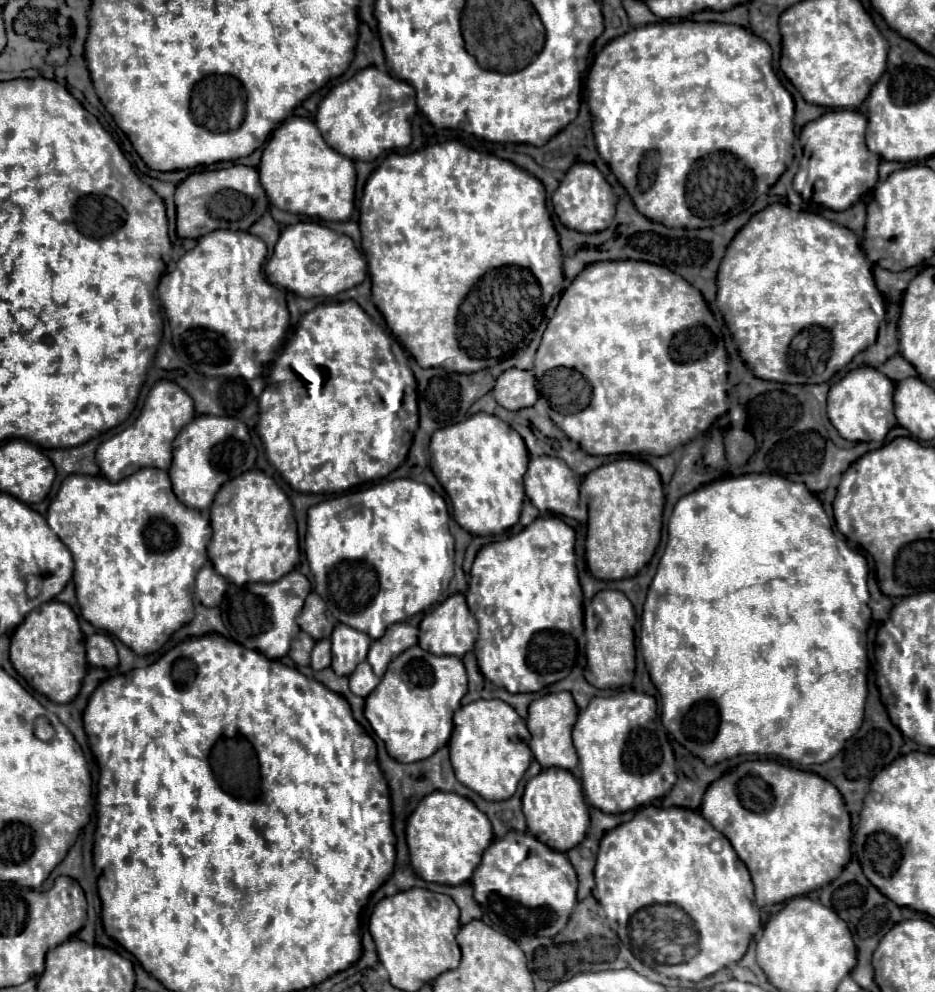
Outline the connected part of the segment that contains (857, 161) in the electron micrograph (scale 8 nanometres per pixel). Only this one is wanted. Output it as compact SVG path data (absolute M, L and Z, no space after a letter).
M829 111L807 123L801 131L803 156L793 179L793 188L804 201L825 205L833 211L849 209L863 193L877 183L877 167L881 157L871 153L865 143L867 119L857 111Z

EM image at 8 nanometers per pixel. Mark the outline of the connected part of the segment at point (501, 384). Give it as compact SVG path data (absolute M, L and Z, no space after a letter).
M507 369L503 375L499 375L493 397L501 407L509 411L531 407L539 397L533 373L521 369Z

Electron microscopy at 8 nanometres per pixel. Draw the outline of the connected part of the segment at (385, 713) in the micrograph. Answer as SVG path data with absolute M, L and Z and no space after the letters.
M415 645L391 661L379 687L365 699L365 717L375 735L385 741L393 759L415 763L447 745L453 729L453 713L465 693L467 673L459 657L431 655Z

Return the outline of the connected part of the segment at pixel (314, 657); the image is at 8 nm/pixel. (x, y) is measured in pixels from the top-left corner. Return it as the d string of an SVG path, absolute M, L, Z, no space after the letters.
M321 639L315 643L313 653L311 653L311 667L315 671L325 669L331 665L331 641L329 639Z

